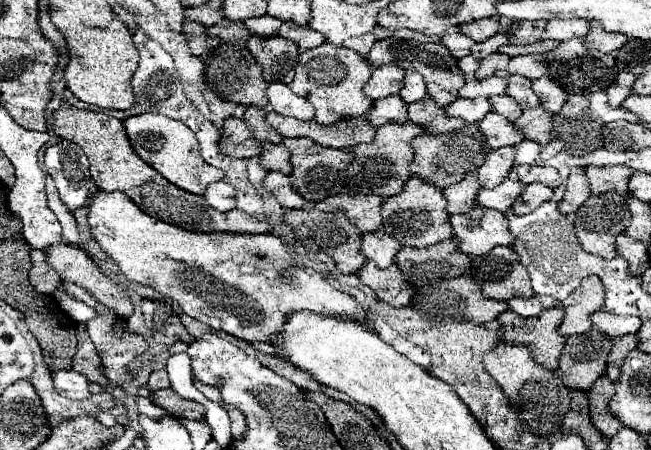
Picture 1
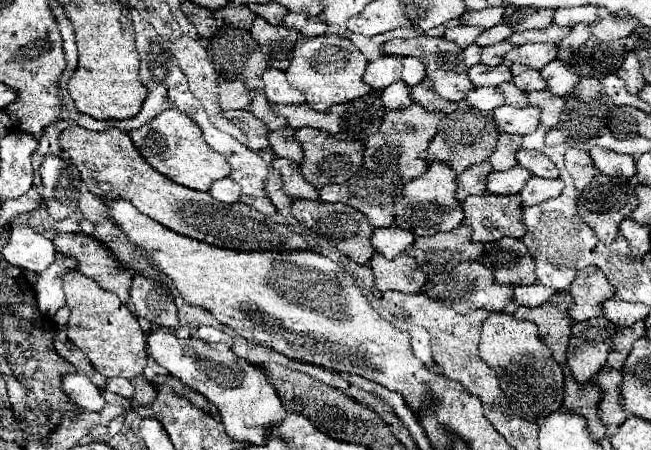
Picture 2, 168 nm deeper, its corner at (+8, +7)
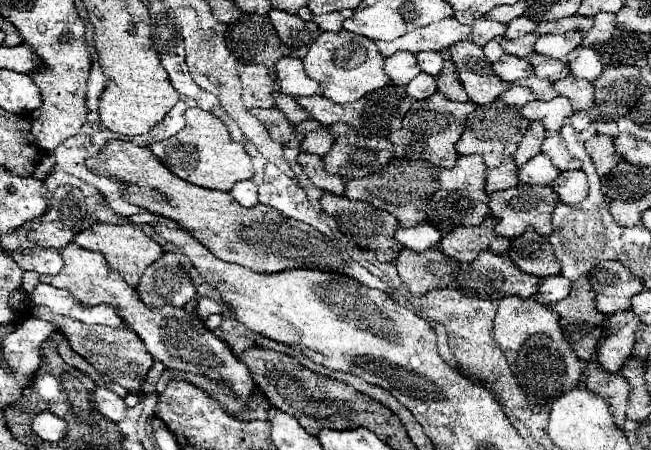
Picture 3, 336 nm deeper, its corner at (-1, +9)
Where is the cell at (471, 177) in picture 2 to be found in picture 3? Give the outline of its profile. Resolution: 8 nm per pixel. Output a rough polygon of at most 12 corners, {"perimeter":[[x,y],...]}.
{"perimeter":[[514,160],[486,170],[486,194],[518,184]]}

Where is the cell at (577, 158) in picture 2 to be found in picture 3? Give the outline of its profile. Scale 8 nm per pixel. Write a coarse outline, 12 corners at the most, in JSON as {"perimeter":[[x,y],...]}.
{"perimeter":[[610,136],[586,142],[596,174],[606,176],[622,158]]}

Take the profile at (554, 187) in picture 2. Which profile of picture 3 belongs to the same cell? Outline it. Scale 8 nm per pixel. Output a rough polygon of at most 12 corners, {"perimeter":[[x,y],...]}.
{"perimeter":[[582,170],[562,172],[552,190],[562,204],[578,204],[588,194]]}

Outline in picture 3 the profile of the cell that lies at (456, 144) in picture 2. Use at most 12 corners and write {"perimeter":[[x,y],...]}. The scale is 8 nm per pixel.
{"perimeter":[[500,100],[478,106],[456,142],[488,168],[512,156],[528,128]]}

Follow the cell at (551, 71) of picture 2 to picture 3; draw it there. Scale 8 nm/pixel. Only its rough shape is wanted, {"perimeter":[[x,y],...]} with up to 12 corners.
{"perimeter":[[578,46],[568,54],[574,78],[594,82],[602,62],[592,48]]}

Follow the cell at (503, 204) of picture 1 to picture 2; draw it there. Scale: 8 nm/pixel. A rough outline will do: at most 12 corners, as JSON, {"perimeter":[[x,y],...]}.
{"perimeter":[[519,164],[487,176],[487,192],[519,194],[533,174]]}

